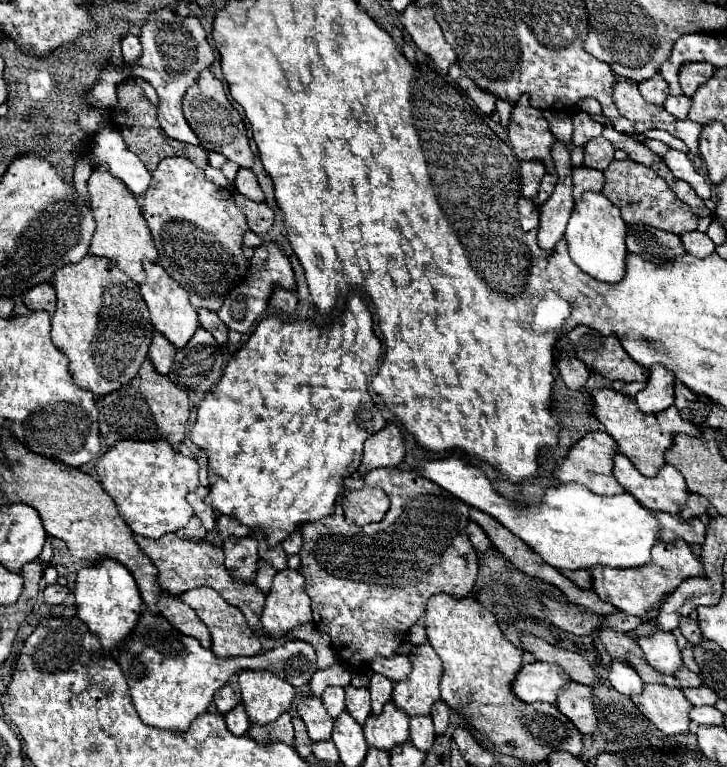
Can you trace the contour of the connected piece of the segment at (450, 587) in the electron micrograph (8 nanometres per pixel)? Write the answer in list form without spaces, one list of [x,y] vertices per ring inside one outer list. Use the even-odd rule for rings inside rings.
[[[373,469],[369,471],[367,475],[363,477],[349,477],[345,479],[345,485],[347,487],[365,487],[365,485],[371,485],[371,487],[381,487],[387,495],[389,495],[389,503],[391,507],[387,509],[387,515],[383,517],[383,521],[379,523],[369,523],[369,525],[353,525],[353,523],[347,523],[345,521],[345,515],[343,515],[343,505],[337,503],[333,507],[333,513],[327,517],[327,519],[321,519],[321,521],[315,521],[315,523],[305,523],[301,525],[301,535],[303,535],[303,547],[299,551],[299,557],[301,557],[301,567],[299,571],[305,575],[307,579],[307,595],[311,597],[311,607],[313,607],[313,623],[317,627],[317,631],[323,631],[331,637],[333,641],[333,649],[337,651],[337,661],[341,665],[345,665],[347,669],[351,671],[365,671],[369,669],[369,663],[375,659],[375,655],[381,655],[381,657],[395,657],[397,655],[397,647],[403,645],[407,641],[407,633],[411,629],[411,625],[415,625],[419,621],[419,617],[425,613],[425,607],[427,607],[427,601],[429,597],[437,595],[437,593],[449,593],[451,597],[455,599],[463,599],[469,595],[471,587],[475,585],[475,579],[477,579],[477,571],[479,571],[479,563],[477,563],[477,553],[467,537],[467,523],[469,523],[469,505],[463,503],[461,499],[453,497],[451,493],[447,493],[445,489],[441,489],[439,485],[423,479],[419,473],[415,471],[403,471],[403,469]]]

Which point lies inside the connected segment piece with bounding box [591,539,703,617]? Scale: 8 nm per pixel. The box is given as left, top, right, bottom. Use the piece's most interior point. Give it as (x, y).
(634, 591)

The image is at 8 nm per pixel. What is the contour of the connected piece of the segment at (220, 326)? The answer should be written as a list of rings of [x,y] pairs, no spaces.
[[[199,309],[199,325],[205,327],[215,339],[217,343],[227,343],[227,335],[229,335],[229,329],[225,327],[225,323],[217,317],[215,311],[207,311],[207,309]]]

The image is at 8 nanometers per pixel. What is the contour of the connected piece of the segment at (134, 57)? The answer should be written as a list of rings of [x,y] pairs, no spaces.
[[[129,33],[129,35],[123,37],[121,47],[123,47],[123,61],[125,61],[125,65],[135,67],[139,57],[141,57],[141,41],[135,35]]]

